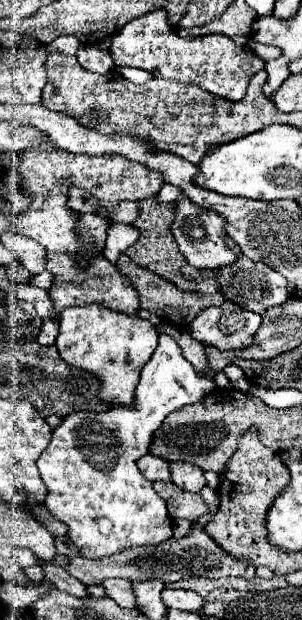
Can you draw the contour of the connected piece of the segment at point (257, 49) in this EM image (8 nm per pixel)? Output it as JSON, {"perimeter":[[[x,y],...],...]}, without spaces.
{"perimeter":[[[249,40],[249,48],[253,48],[253,52],[255,52],[259,58],[263,58],[265,62],[269,62],[269,60],[273,60],[273,58],[277,58],[277,56],[281,54],[279,48],[275,48],[275,46],[263,46],[263,44],[253,42],[253,40]]]}

